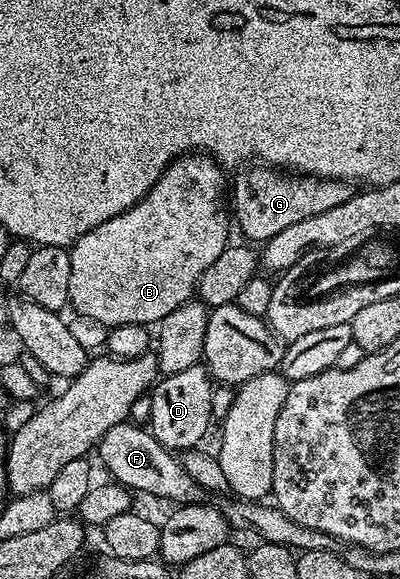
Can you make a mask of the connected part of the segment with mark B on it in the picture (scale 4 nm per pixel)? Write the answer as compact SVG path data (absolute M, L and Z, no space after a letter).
M204 151L185 153L182 157L177 157L157 176L157 182L151 187L151 191L147 191L147 195L143 199L139 199L139 203L135 203L127 211L115 215L115 219L107 219L107 223L99 223L99 227L87 231L79 240L73 242L69 249L69 258L71 259L69 305L71 309L74 309L77 313L82 313L89 321L98 321L99 324L105 325L104 327L115 325L144 325L149 327L154 323L161 322L167 315L171 315L171 311L175 311L175 307L179 307L184 301L190 300L194 296L197 280L201 278L203 271L207 271L207 267L211 267L211 263L215 263L215 259L219 259L219 255L223 255L225 246L230 244L231 241L231 237L229 237L231 209L227 204L227 177L225 181L224 172L226 173L226 170Z

